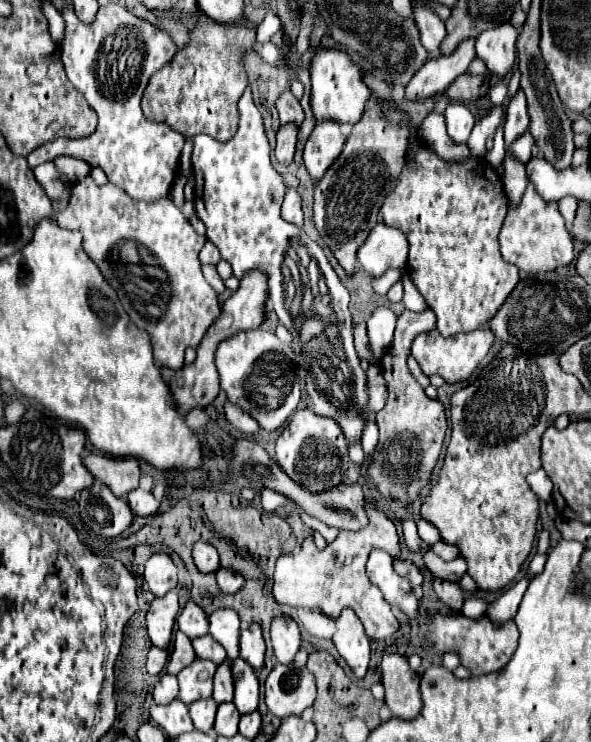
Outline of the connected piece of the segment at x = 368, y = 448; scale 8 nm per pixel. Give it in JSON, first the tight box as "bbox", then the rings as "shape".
{"bbox":[361,418,377,458],"shape":[[[373,418],[367,420],[367,428],[363,430],[361,446],[363,446],[363,452],[367,454],[367,458],[371,458],[375,452],[375,446],[377,446],[377,424]]]}

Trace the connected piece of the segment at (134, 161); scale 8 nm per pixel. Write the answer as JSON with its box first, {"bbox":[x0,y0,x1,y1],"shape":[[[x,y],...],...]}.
{"bbox":[27,3,185,202],"shape":[[[72,3],[61,10],[61,16],[65,18],[61,60],[67,78],[97,112],[99,124],[87,138],[57,138],[39,146],[27,156],[29,166],[35,168],[43,162],[53,162],[57,156],[73,156],[87,160],[91,166],[99,166],[111,184],[123,188],[135,200],[157,202],[167,198],[179,170],[185,138],[167,124],[145,120],[141,96],[151,74],[171,62],[179,48],[165,30],[133,16],[117,4],[101,6],[91,24],[79,22]]]}

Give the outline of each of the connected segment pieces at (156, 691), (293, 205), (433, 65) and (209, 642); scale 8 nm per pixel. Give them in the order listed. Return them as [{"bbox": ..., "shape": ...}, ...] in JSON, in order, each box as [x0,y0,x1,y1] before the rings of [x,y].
[{"bbox":[153,674,179,704],"shape":[[[163,674],[157,680],[155,688],[153,688],[153,700],[157,704],[169,704],[169,702],[173,702],[177,698],[177,692],[179,692],[179,688],[177,688],[177,676]]]},{"bbox":[281,188,303,226],"shape":[[[289,188],[281,206],[281,218],[295,226],[303,226],[303,212],[301,212],[301,196],[297,190]]]},{"bbox":[405,38,475,100],"shape":[[[467,38],[467,42],[461,42],[461,46],[447,58],[429,58],[405,86],[405,98],[419,100],[443,94],[457,76],[467,72],[473,58],[475,40],[471,38]]]},{"bbox":[193,634,227,666],"shape":[[[205,634],[205,636],[201,636],[201,638],[195,638],[195,640],[193,640],[193,650],[195,650],[197,658],[211,660],[211,662],[215,662],[217,666],[227,660],[223,646],[219,646],[209,634]]]}]

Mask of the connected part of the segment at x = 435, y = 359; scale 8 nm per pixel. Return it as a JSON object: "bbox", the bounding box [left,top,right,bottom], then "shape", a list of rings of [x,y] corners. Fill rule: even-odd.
{"bbox":[411,328,493,384],"shape":[[[479,328],[473,330],[469,334],[457,334],[451,338],[445,338],[439,334],[439,330],[429,330],[419,334],[413,344],[411,344],[411,354],[413,358],[419,362],[421,370],[431,376],[431,374],[439,374],[445,382],[455,384],[461,382],[465,378],[471,376],[471,372],[477,368],[477,364],[487,356],[491,344],[493,344],[493,332],[487,328]]]}

